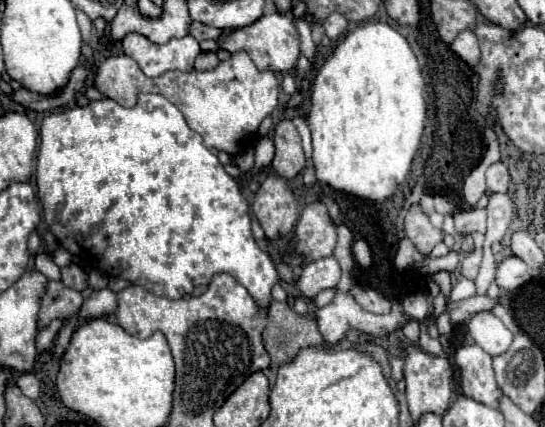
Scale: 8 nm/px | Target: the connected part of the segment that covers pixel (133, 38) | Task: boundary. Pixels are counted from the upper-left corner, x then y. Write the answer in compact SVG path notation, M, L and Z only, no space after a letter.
M129 33L123 41L123 53L137 61L147 77L159 77L169 69L191 71L197 57L199 43L195 37L185 35L181 39L173 37L165 45L155 45L139 33Z

